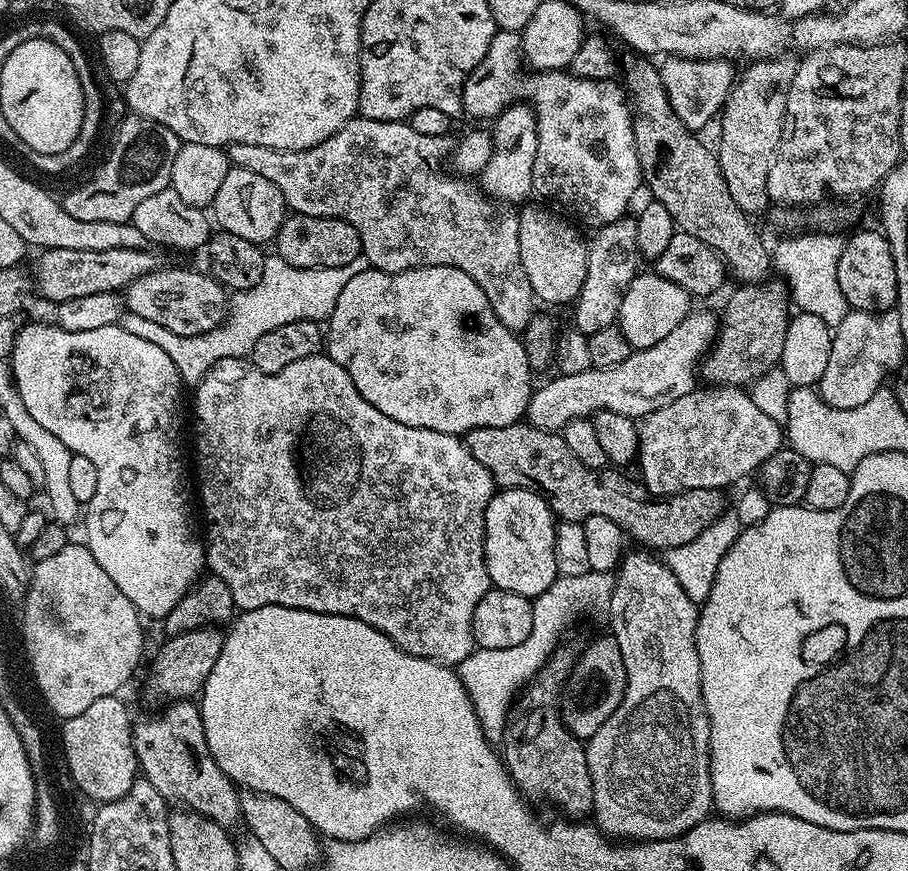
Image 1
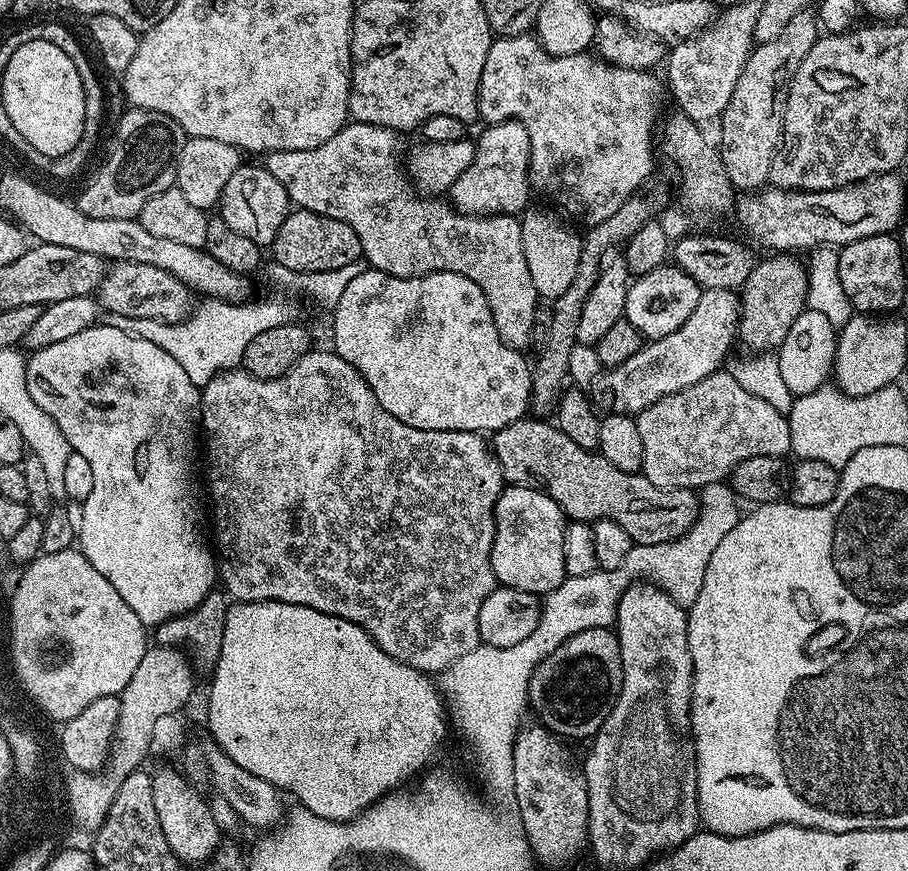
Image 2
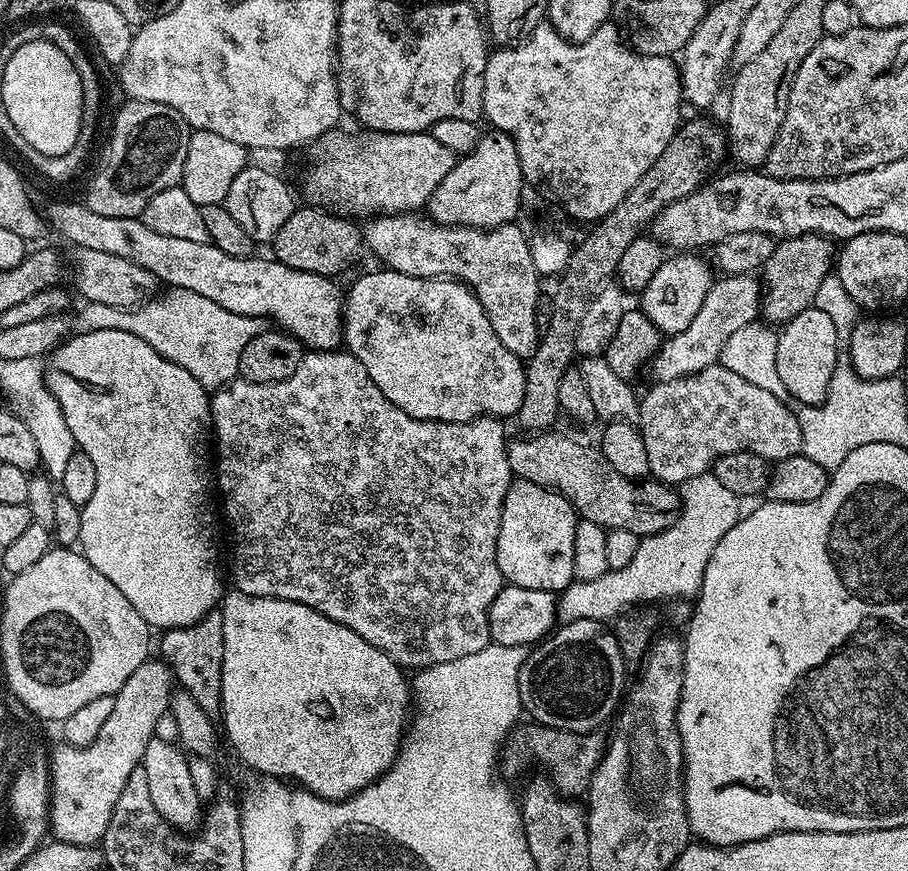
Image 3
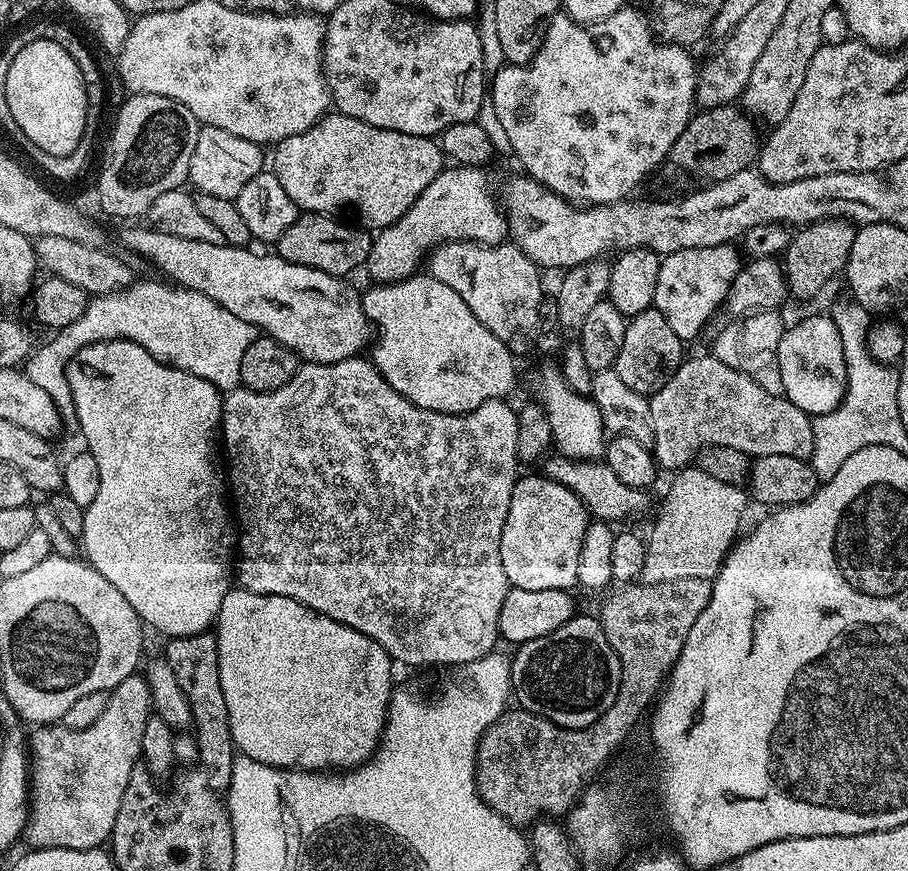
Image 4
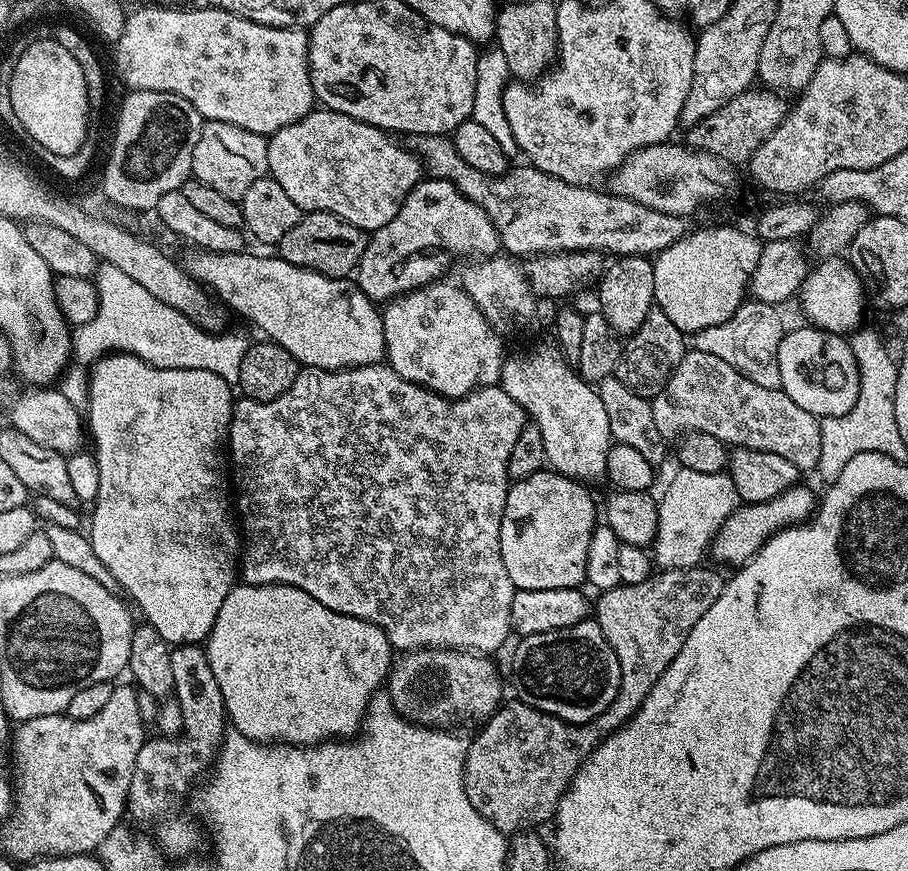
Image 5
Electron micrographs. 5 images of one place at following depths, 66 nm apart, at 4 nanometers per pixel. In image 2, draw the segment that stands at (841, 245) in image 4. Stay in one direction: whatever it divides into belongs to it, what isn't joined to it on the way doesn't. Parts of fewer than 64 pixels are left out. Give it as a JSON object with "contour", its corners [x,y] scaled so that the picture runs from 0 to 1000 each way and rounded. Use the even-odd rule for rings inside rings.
{"contour":[[[846,292],[826,310],[826,319],[822,319],[815,346],[813,390],[816,396],[829,400],[826,401],[829,405],[846,406],[858,401],[870,374],[874,374],[874,365],[890,354],[890,309],[877,297],[872,292]]]}

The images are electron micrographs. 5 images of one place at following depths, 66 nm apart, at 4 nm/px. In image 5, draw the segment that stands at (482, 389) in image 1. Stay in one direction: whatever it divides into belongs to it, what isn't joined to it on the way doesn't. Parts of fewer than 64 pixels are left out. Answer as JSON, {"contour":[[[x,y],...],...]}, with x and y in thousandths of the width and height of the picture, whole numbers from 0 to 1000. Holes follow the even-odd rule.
{"contour":[[[477,324],[455,335],[435,341],[422,350],[423,387],[425,388],[425,417],[447,439],[471,445],[483,455],[506,457],[524,450],[528,445],[550,442],[557,403],[551,396],[552,382],[541,377],[522,346],[501,325]]]}

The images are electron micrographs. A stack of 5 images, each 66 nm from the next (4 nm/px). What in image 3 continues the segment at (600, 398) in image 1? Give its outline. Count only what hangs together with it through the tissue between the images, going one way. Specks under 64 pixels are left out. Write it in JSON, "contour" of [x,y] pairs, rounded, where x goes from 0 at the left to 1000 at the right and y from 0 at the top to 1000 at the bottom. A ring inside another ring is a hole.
{"contour":[[[794,316],[785,325],[784,332],[778,338],[769,361],[764,361],[760,374],[747,383],[736,386],[722,403],[718,412],[716,428],[722,439],[749,436],[752,432],[764,429],[769,425],[778,425],[778,420],[790,417],[795,400],[806,383],[817,374],[834,371],[839,358],[839,326],[831,316],[800,317]]]}

